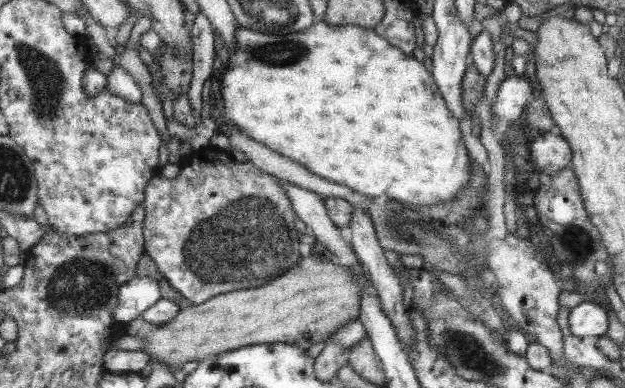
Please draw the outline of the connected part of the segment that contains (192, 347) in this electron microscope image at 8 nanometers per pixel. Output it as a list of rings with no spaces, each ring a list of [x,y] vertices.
[[[315,256],[302,258],[300,266],[290,270],[290,274],[254,290],[236,290],[234,294],[222,294],[210,298],[210,302],[200,305],[182,305],[176,318],[162,326],[154,326],[145,319],[138,318],[127,325],[127,335],[142,341],[141,351],[148,354],[150,364],[162,363],[168,368],[179,368],[187,362],[200,362],[228,350],[236,350],[250,344],[280,342],[293,346],[310,348],[313,344],[327,342],[338,328],[358,320],[362,306],[362,289],[353,281],[350,270],[340,267],[336,261],[328,261]]]

